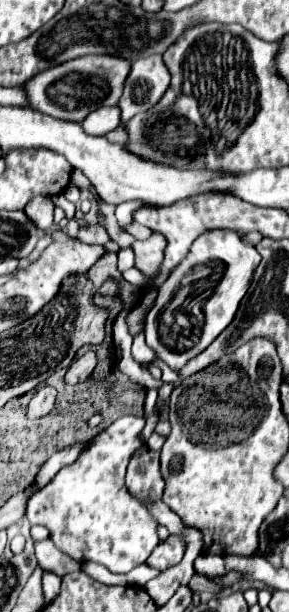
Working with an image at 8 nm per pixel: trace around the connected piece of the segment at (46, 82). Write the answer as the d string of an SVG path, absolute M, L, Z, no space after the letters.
M84 56L70 60L66 64L60 64L52 70L44 70L42 74L34 76L24 88L28 90L28 98L34 110L42 114L50 114L52 118L70 120L70 122L82 122L90 112L102 108L102 106L116 106L126 74L130 72L130 60L120 56Z

